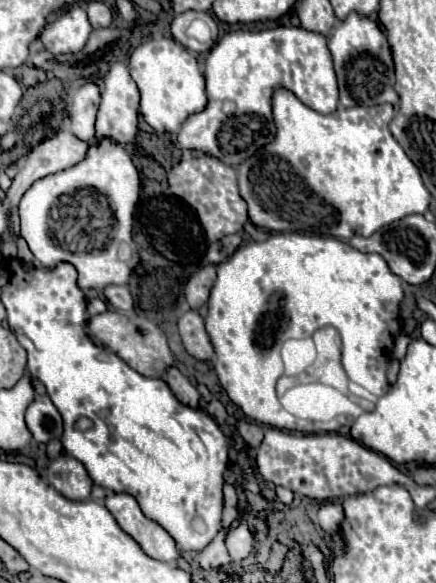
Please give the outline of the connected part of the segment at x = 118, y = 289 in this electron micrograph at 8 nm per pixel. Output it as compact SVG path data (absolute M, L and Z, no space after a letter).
M108 285L104 289L104 297L108 299L110 307L114 307L118 311L134 311L134 299L132 299L130 291L122 285Z

